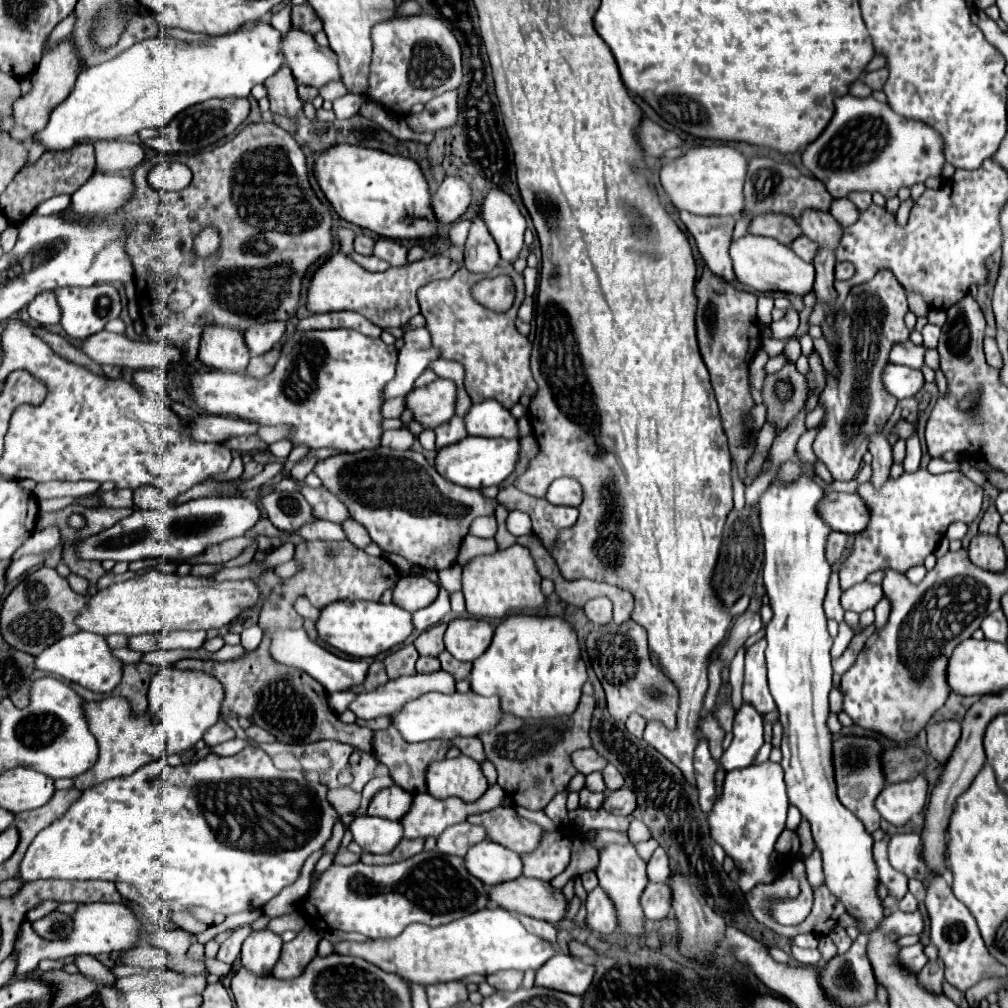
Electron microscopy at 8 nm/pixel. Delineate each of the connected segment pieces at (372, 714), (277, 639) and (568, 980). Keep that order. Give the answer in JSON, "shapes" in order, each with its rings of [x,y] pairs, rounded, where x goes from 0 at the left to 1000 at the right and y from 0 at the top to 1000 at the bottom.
{"shapes":[[[[429,667],[429,669],[411,669],[399,671],[393,675],[385,675],[381,681],[375,681],[367,687],[357,687],[345,704],[353,708],[353,712],[369,714],[375,710],[389,710],[389,706],[397,704],[397,698],[419,690],[423,687],[438,687],[448,688],[452,675],[444,667]]],[[[288,623],[266,625],[264,627],[264,633],[268,635],[268,649],[270,649],[270,653],[274,657],[304,667],[306,671],[310,671],[312,675],[315,675],[325,687],[345,685],[347,681],[357,679],[361,675],[361,671],[363,671],[365,657],[361,657],[361,655],[341,655],[341,653],[335,653],[333,649],[325,647],[323,643],[319,643],[317,639],[313,639],[312,635],[308,635],[302,623],[296,623],[296,625],[288,625]]],[[[552,946],[532,964],[532,976],[565,986],[577,986],[587,978],[589,966],[591,960],[587,956],[571,952],[565,946]]]]}

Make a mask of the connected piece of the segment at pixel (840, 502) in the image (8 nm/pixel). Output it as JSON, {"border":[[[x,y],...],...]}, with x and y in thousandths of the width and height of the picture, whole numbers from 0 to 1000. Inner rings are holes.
{"border":[[[821,488],[813,502],[813,510],[825,526],[839,530],[853,530],[863,520],[863,504],[851,490]]]}

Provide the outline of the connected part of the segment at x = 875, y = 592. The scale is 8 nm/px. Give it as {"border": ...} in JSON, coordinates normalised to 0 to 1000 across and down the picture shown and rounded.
{"border":[[[853,577],[835,589],[835,603],[853,609],[861,603],[867,603],[873,597],[873,593],[875,593],[873,579]]]}

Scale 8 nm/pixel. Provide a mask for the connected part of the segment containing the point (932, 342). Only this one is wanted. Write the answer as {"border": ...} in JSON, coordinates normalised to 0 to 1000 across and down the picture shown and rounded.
{"border":[[[919,321],[917,327],[915,327],[915,333],[917,333],[917,343],[927,345],[931,341],[931,335],[933,335],[933,325],[925,323],[925,321]]]}

